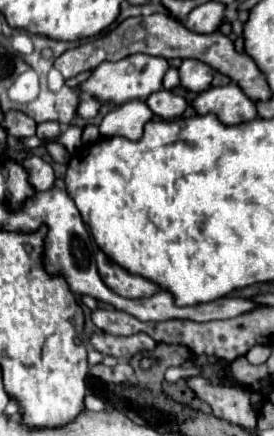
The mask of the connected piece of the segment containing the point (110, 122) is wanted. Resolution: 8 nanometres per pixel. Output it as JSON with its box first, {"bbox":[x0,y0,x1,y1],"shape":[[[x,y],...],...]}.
{"bbox":[100,102,152,140],"shape":[[[126,102],[118,108],[112,108],[102,124],[100,124],[100,134],[102,138],[112,138],[112,136],[124,136],[128,140],[138,140],[142,136],[142,128],[146,122],[152,120],[152,110],[140,102]]]}

